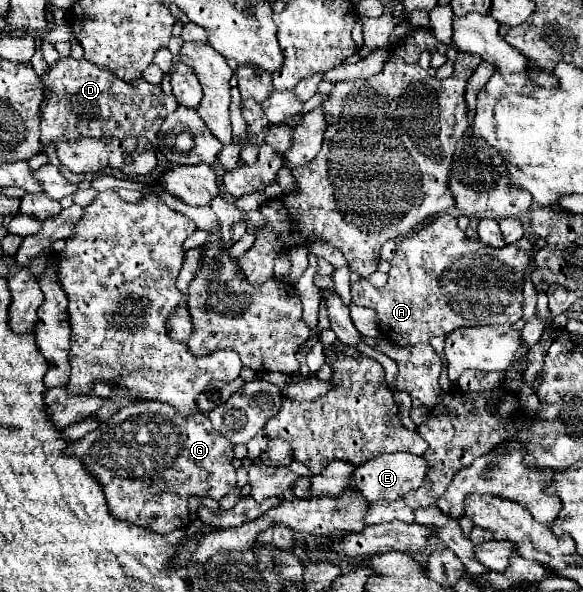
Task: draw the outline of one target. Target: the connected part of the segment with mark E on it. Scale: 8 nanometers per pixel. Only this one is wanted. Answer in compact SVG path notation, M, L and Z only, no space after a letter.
M389 453L359 465L355 469L355 475L353 475L355 481L351 487L359 491L369 503L375 503L381 499L395 501L395 499L401 499L405 493L417 489L423 483L425 473L427 473L427 461L423 457L417 457L413 453Z

